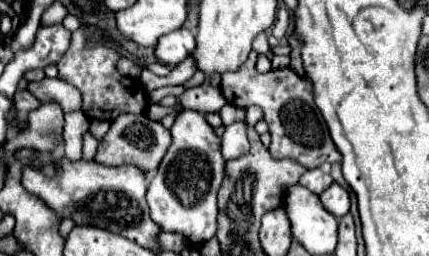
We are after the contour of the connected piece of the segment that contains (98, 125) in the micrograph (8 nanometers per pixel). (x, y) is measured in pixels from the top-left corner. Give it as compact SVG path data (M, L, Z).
M93 120L91 121L89 131L98 141L100 141L109 128L110 122L105 120Z

